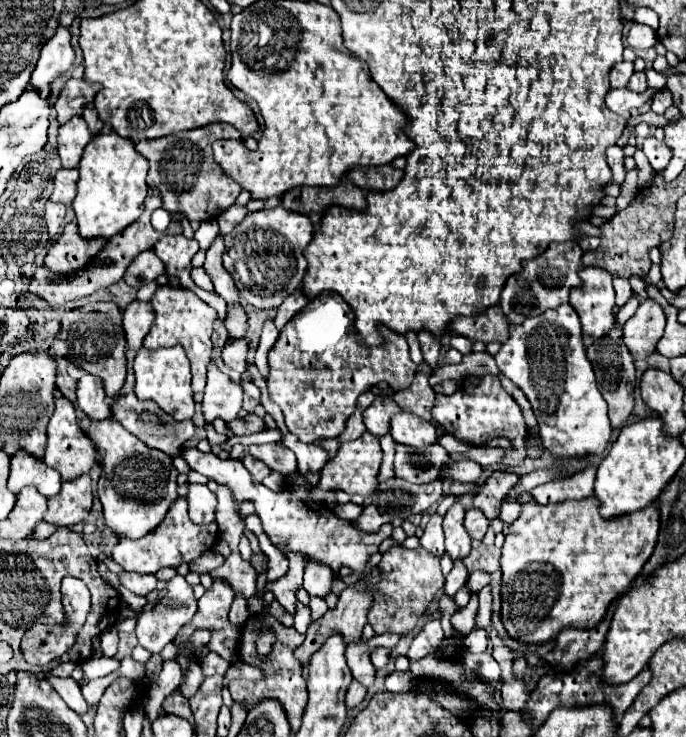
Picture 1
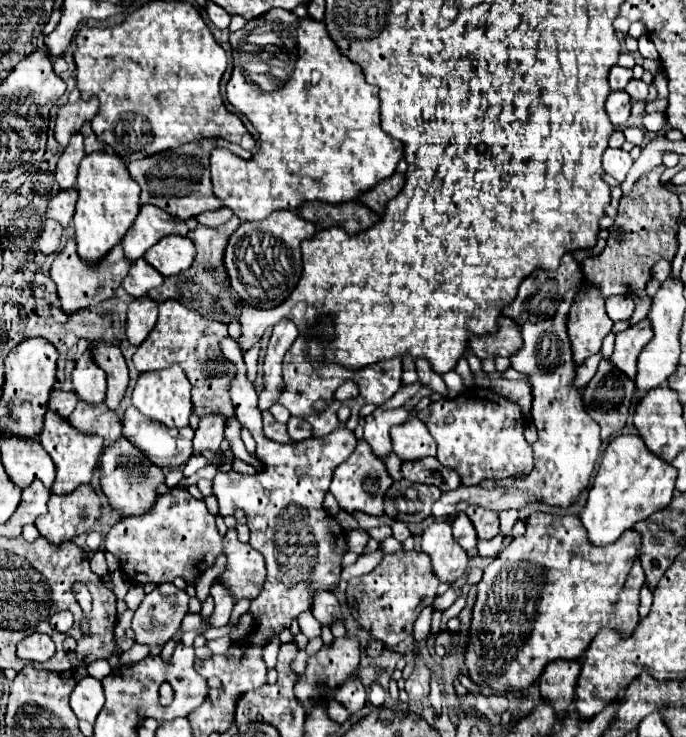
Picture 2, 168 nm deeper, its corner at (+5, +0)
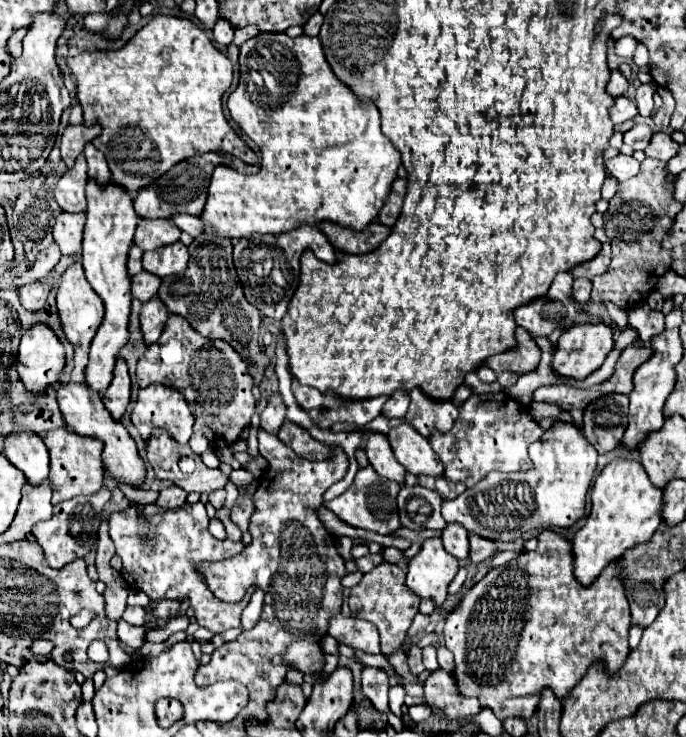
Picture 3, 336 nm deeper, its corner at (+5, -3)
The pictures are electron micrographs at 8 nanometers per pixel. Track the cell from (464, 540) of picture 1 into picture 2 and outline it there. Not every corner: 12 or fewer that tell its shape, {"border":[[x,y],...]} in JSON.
{"border":[[438,520],[422,532],[422,552],[440,582],[468,568],[466,550]]}

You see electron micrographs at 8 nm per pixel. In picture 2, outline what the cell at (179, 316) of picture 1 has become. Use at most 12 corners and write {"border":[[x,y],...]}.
{"border":[[176,300],[160,304],[138,346],[138,372],[180,364],[186,378],[234,378],[208,322]]}

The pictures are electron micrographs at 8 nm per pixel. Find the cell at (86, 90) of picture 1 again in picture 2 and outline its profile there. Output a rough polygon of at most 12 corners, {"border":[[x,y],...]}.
{"border":[[78,100],[60,108],[54,138],[68,146],[72,134],[98,114],[98,102]]}

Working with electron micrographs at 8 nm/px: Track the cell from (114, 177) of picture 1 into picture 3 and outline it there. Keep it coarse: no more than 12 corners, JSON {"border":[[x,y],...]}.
{"border":[[86,183],[82,265],[104,301],[84,371],[104,395],[128,341],[138,225],[116,183]]}

